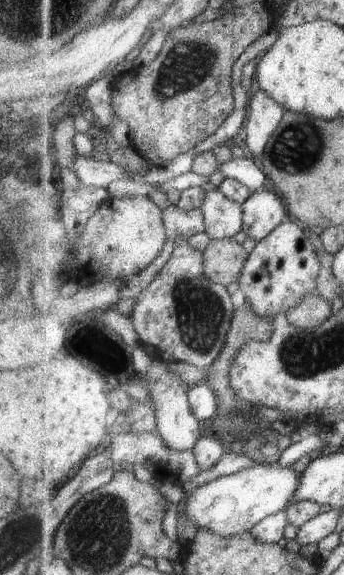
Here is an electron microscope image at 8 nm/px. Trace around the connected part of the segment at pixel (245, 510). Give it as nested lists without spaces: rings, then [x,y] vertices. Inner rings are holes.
[[[257,464],[220,476],[186,492],[185,516],[194,524],[198,533],[212,531],[220,536],[233,536],[250,531],[264,518],[289,508],[295,498],[297,486],[301,486],[303,473],[296,472],[291,466]]]

